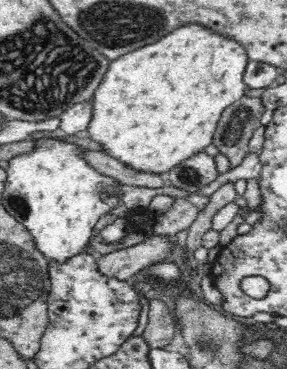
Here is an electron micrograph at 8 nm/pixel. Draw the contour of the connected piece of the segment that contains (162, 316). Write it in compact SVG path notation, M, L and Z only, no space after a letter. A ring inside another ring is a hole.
M151 300L149 303L148 323L141 337L150 348L162 348L174 336L174 316L162 300Z

